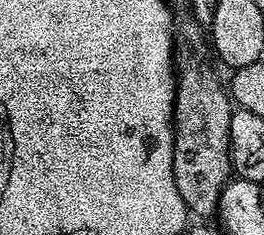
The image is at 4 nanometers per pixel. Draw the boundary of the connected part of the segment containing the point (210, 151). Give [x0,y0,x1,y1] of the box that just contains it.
[172,17,234,217]

